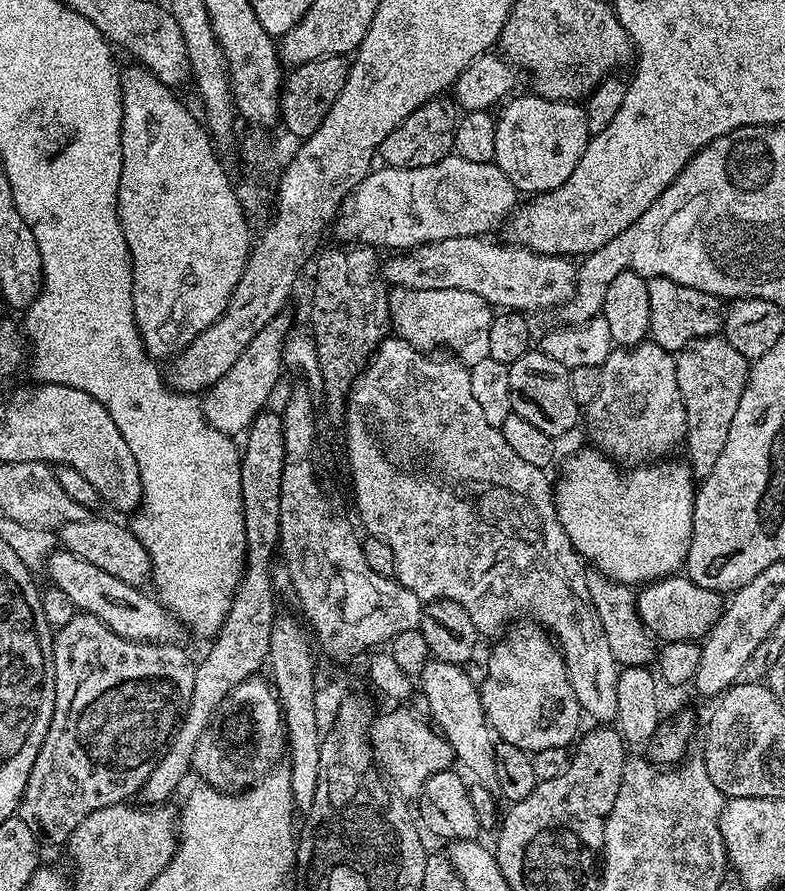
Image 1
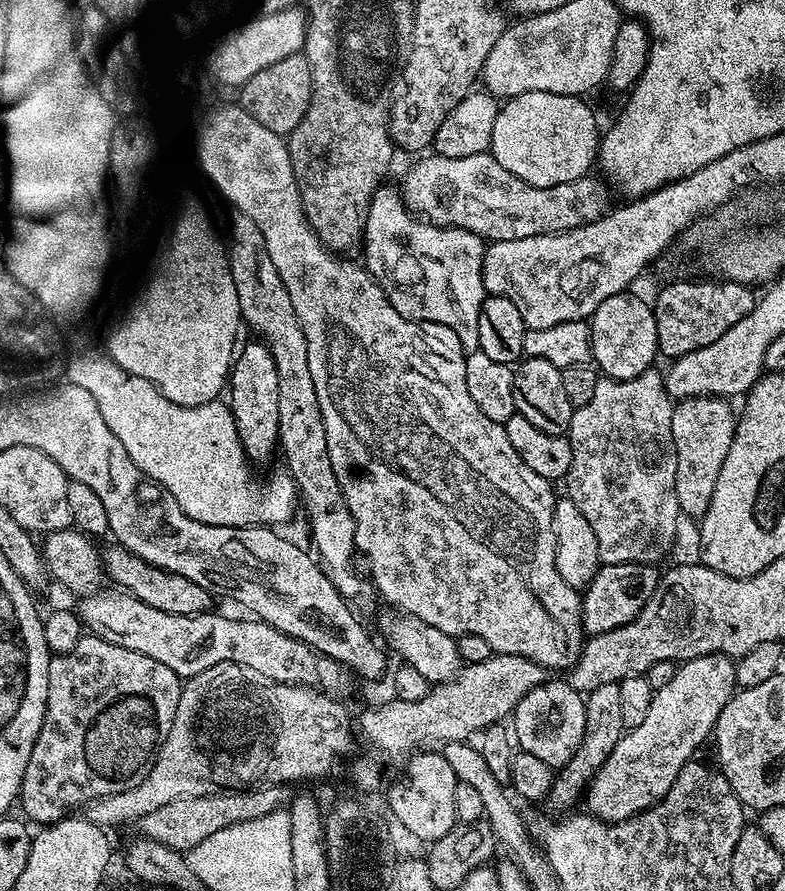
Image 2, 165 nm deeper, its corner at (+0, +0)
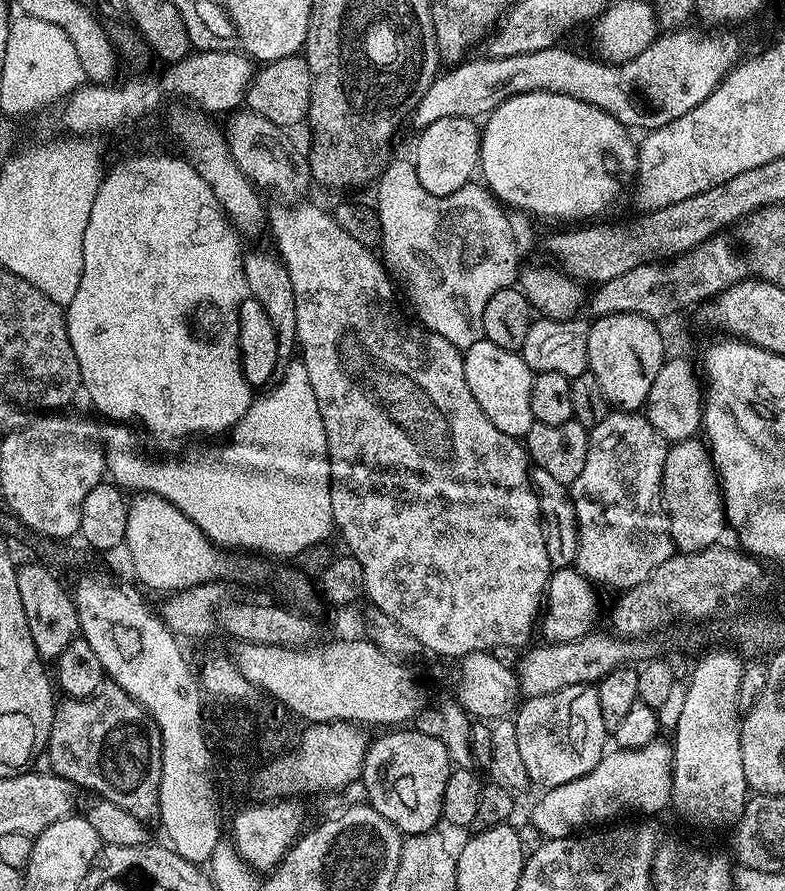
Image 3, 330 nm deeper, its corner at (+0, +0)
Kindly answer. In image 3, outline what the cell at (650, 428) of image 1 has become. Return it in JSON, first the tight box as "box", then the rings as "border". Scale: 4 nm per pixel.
{"box":[570,411,674,590],"border":[[[609,411],[608,416],[598,422],[598,426],[590,429],[586,466],[582,466],[582,474],[578,474],[576,481],[571,484],[570,495],[578,530],[574,567],[594,586],[615,590],[633,588],[638,586],[638,582],[646,582],[655,568],[662,566],[662,562],[674,555],[668,512],[660,497],[662,466],[666,462],[669,447],[669,441],[658,434],[658,430],[650,426],[647,415],[639,411]]]}

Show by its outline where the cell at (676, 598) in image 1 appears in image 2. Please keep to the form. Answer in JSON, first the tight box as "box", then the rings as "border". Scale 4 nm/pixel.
{"box":[580,563,661,636],"border":[[[601,563],[588,587],[583,589],[580,601],[580,621],[588,636],[597,636],[630,622],[650,602],[658,586],[661,573],[651,564]]]}

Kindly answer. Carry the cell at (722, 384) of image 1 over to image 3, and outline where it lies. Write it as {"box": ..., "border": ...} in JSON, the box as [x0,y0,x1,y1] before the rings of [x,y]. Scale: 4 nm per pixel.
{"box":[660,439,726,552],"border":[[[703,439],[677,440],[666,454],[666,462],[662,466],[662,482],[660,497],[664,500],[664,508],[668,512],[672,543],[680,552],[697,552],[711,544],[721,543],[723,532],[726,532],[724,518],[724,498],[720,494],[720,479],[716,477],[716,468],[712,465],[712,455]]]}

